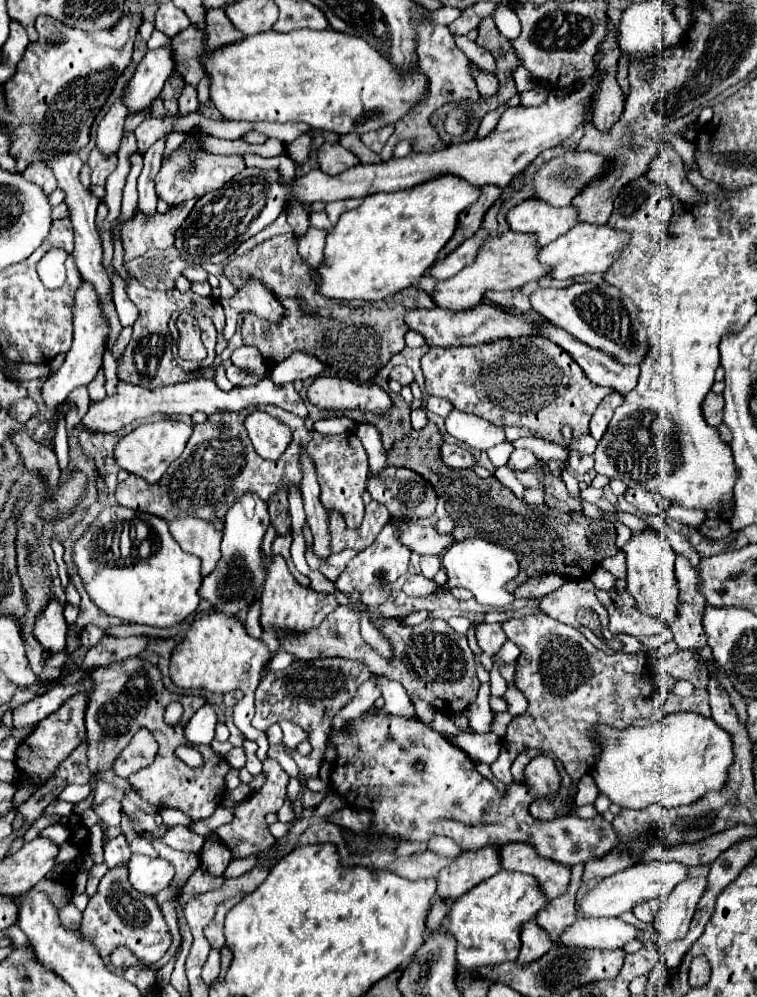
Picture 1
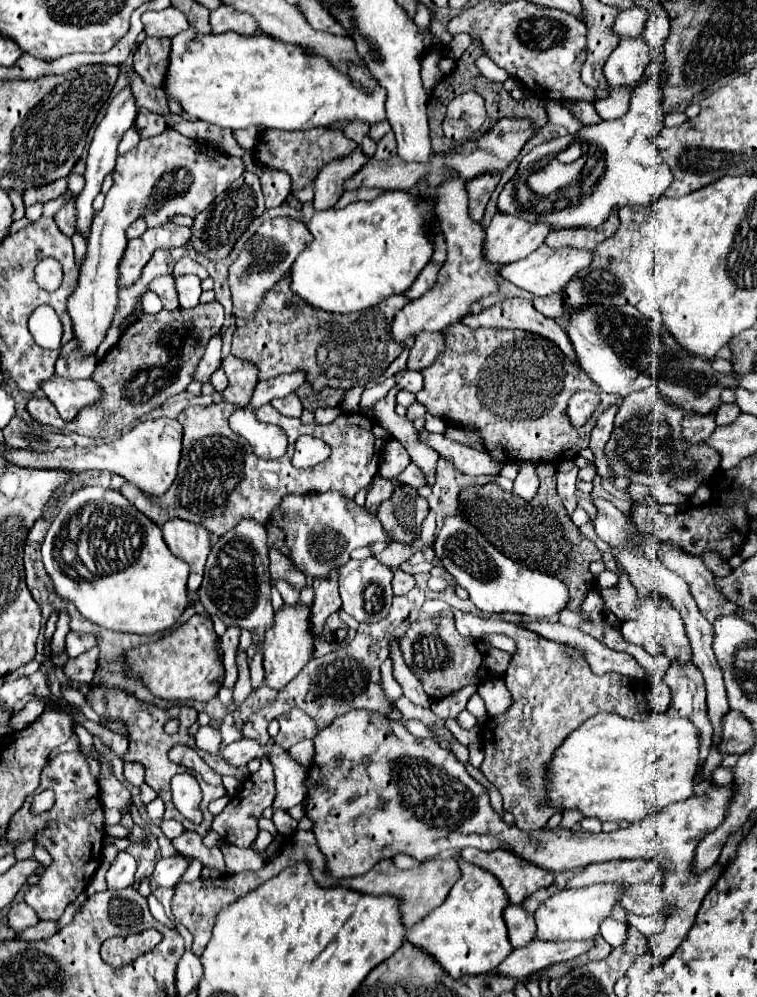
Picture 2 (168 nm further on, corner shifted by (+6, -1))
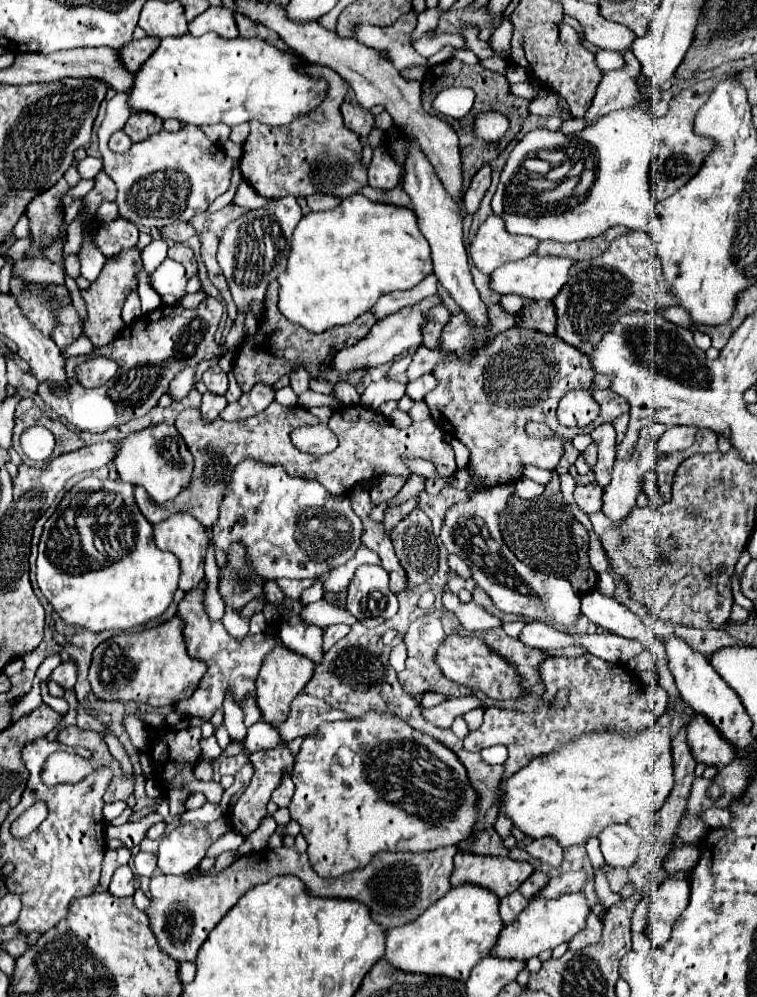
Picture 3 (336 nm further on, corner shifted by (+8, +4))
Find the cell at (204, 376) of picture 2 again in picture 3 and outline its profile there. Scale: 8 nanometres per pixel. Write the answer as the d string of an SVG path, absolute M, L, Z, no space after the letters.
M193 367L183 369L183 371L171 381L167 395L169 395L173 401L181 401L181 399L193 389L193 375L195 375L195 369L193 369Z

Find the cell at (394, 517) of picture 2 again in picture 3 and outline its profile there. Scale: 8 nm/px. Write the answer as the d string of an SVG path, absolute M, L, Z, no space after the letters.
M413 509L395 525L391 541L407 573L405 591L427 583L439 569L439 547L433 537L431 519L421 509Z

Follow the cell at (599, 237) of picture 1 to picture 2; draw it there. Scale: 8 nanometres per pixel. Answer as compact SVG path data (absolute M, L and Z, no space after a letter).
M547 244L539 246L533 254L529 254L523 260L517 260L513 264L507 264L501 268L501 276L509 282L513 282L515 286L535 294L535 296L551 296L559 290L563 290L567 286L567 282L583 268L587 268L587 264L593 260L593 250L581 250L581 248L571 248L571 246L563 246L563 248L549 248Z

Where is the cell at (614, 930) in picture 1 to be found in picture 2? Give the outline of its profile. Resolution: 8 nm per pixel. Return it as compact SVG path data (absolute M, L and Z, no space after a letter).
M595 938L589 940L533 940L529 948L515 948L509 958L505 958L505 964L499 964L495 968L497 974L507 974L507 976L529 976L535 974L537 970L557 964L557 962L567 962L577 958L579 954L589 952L595 946Z

